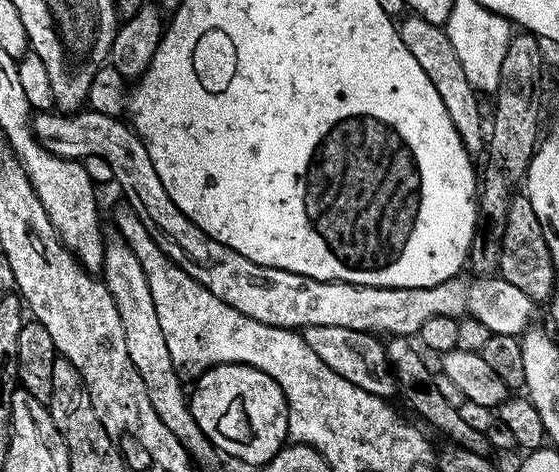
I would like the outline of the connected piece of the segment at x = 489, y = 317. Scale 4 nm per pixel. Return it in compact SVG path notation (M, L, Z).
M90 109L80 110L78 113L39 113L34 116L33 130L36 139L42 143L46 151L52 151L63 159L82 160L82 155L94 157L103 155L109 161L110 178L115 178L117 186L123 190L126 206L133 208L137 217L141 217L141 225L149 229L149 237L175 264L193 281L197 281L213 297L225 301L233 309L245 313L253 321L261 321L265 325L285 327L288 329L302 329L313 325L341 325L341 329L357 329L378 333L383 337L415 337L418 336L421 325L429 321L429 317L453 317L460 320L464 316L471 316L481 321L493 335L522 336L523 332L532 326L531 318L535 315L536 300L525 297L521 289L509 285L502 277L456 277L449 281L441 281L441 285L428 287L366 287L356 283L336 283L333 279L314 279L297 273L289 273L285 269L257 265L249 261L249 257L241 257L233 249L221 245L213 237L209 237L165 193L165 185L161 185L161 177L157 177L157 169L153 169L153 161L149 158L149 149L145 149L142 139L135 128L122 123L122 118L106 115L100 111Z

